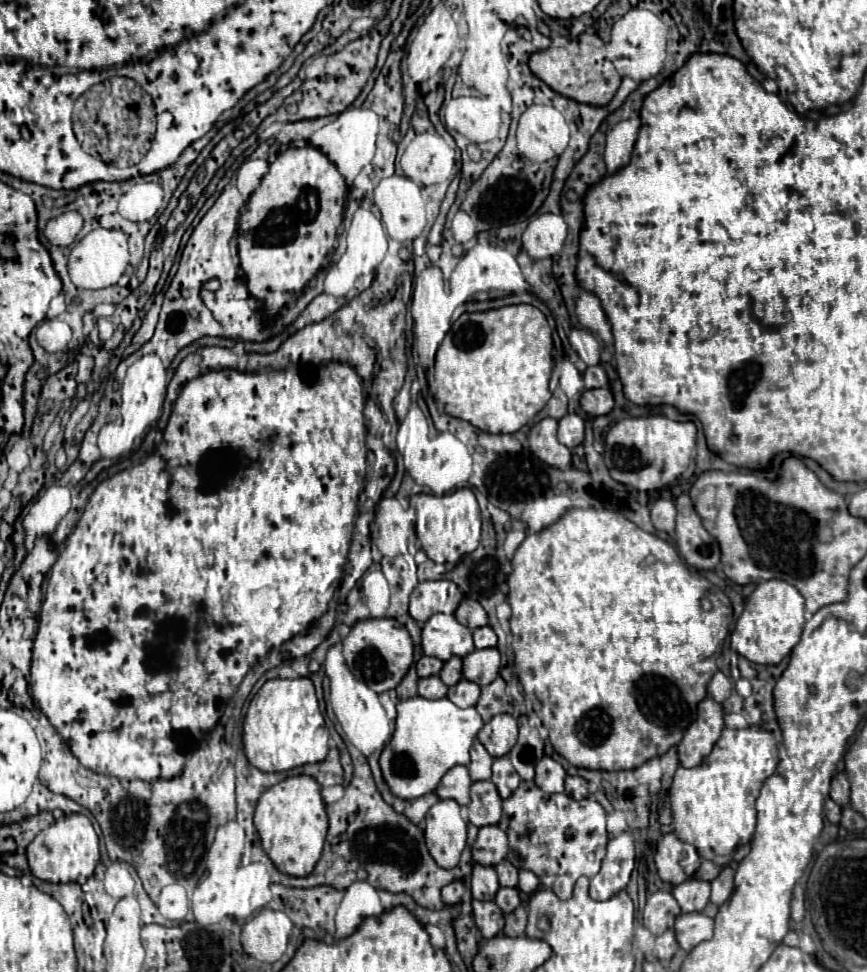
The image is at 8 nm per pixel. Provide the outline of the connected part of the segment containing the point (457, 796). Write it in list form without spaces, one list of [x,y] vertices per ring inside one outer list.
[[[458,765],[452,767],[438,783],[436,795],[440,799],[454,799],[458,805],[468,805],[470,803],[470,775],[468,769]]]

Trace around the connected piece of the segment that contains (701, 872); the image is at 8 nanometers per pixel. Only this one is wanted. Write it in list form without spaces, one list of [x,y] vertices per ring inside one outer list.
[[[702,861],[702,865],[700,865],[696,875],[700,879],[704,879],[704,881],[712,881],[712,879],[718,877],[718,873],[720,873],[720,867],[716,867],[712,861]]]

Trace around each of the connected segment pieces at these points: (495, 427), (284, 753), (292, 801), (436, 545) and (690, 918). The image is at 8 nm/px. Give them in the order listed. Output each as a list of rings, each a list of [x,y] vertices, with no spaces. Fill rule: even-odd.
[[[510,305],[510,307],[500,307],[500,309],[492,309],[492,311],[482,311],[482,313],[464,313],[464,315],[460,315],[458,321],[452,323],[450,331],[446,333],[446,339],[438,347],[434,371],[436,381],[434,398],[440,411],[448,413],[452,417],[464,419],[464,421],[472,423],[476,429],[486,431],[486,433],[514,433],[520,427],[524,427],[532,417],[536,417],[542,411],[542,407],[546,405],[546,401],[552,397],[550,389],[548,389],[548,381],[550,381],[550,373],[552,373],[552,331],[550,331],[550,325],[548,325],[544,313],[532,305]]]
[[[308,677],[270,679],[252,697],[244,717],[244,753],[260,771],[288,771],[306,763],[320,763],[328,755],[328,729],[318,709],[314,685]]]
[[[298,775],[266,789],[254,811],[254,825],[266,855],[280,873],[290,877],[310,875],[316,861],[320,859],[328,829],[326,805],[320,797],[320,785],[308,775]]]
[[[458,489],[450,495],[414,495],[412,505],[416,507],[416,535],[422,551],[434,563],[456,563],[462,555],[472,553],[480,543],[480,509],[470,489]]]
[[[682,913],[676,919],[676,939],[684,951],[692,951],[698,943],[712,939],[714,919],[704,913]]]

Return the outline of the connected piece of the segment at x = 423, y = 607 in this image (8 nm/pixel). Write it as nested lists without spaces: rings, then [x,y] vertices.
[[[422,581],[410,595],[410,617],[424,623],[434,613],[454,613],[460,597],[450,581]]]

